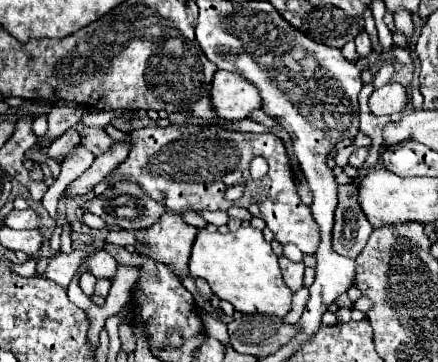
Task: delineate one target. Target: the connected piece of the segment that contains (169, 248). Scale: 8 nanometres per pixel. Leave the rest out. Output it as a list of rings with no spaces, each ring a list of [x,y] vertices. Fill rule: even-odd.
[[[167,212],[151,228],[135,232],[137,244],[141,246],[137,252],[169,266],[169,270],[183,280],[189,276],[187,262],[195,234],[197,228],[185,224],[181,214]]]

